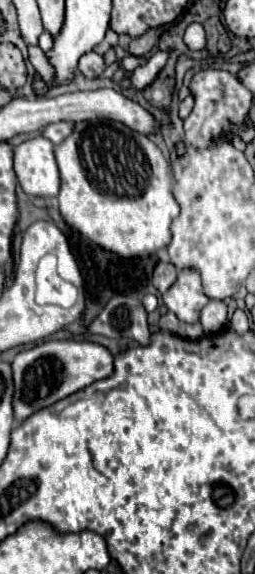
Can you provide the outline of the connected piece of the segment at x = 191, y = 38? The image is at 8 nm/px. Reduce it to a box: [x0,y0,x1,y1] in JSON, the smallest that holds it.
[183,23,205,51]

